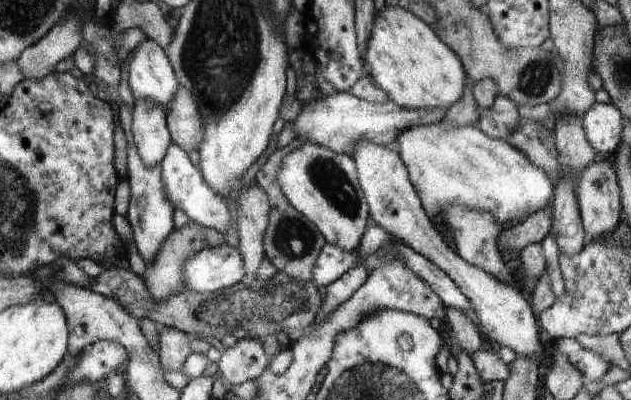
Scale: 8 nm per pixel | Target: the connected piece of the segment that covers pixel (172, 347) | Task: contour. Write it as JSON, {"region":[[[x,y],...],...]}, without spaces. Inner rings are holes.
{"region":[[[160,327],[158,353],[163,374],[166,371],[181,371],[192,350],[190,349],[191,337],[185,332],[172,327]]]}

